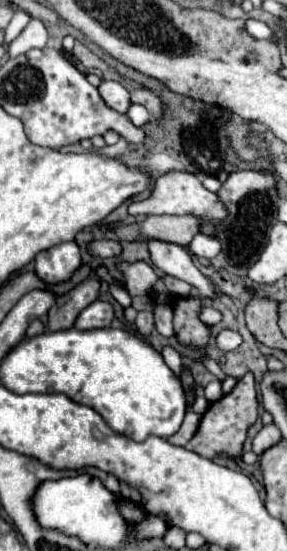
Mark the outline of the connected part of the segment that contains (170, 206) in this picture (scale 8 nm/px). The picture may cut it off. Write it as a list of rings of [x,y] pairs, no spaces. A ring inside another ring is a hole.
[[[167,172],[167,174],[157,176],[151,196],[143,202],[133,202],[129,206],[129,214],[133,214],[133,216],[147,216],[147,214],[177,214],[177,216],[183,216],[183,214],[195,214],[195,216],[199,216],[207,222],[207,226],[203,228],[205,234],[215,234],[215,222],[221,222],[227,216],[225,206],[217,200],[217,194],[203,188],[199,174],[189,172]]]

